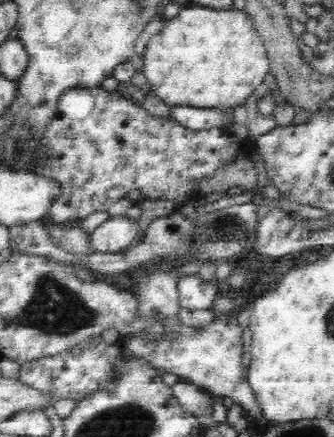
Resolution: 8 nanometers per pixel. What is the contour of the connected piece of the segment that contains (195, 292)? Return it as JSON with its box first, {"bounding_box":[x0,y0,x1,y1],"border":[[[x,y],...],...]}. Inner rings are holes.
{"bounding_box":[177,278,220,313],"border":[[[188,278],[177,283],[181,309],[198,313],[210,311],[220,295],[216,285],[203,279]]]}

